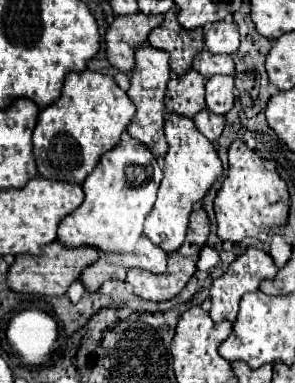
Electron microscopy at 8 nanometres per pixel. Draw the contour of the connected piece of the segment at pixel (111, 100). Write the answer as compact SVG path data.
M91 70L67 74L61 98L39 112L39 122L33 130L33 150L39 174L47 180L83 184L101 156L117 146L121 134L133 120L133 114L133 102L111 76Z

